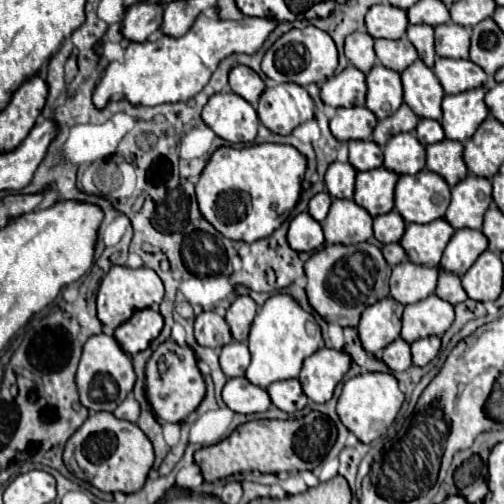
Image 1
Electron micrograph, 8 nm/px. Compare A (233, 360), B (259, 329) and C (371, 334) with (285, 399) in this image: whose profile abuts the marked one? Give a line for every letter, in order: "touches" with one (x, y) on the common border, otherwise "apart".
A: apart
B: touches (279, 380)
C: apart

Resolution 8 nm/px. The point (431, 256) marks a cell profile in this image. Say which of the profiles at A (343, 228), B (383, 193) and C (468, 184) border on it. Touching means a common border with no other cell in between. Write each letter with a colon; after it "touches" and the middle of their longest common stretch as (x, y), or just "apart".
A: apart
B: apart
C: touches (448, 224)

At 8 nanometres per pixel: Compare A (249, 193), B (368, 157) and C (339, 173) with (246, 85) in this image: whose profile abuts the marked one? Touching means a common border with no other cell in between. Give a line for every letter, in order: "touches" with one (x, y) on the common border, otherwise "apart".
A: apart
B: apart
C: apart

